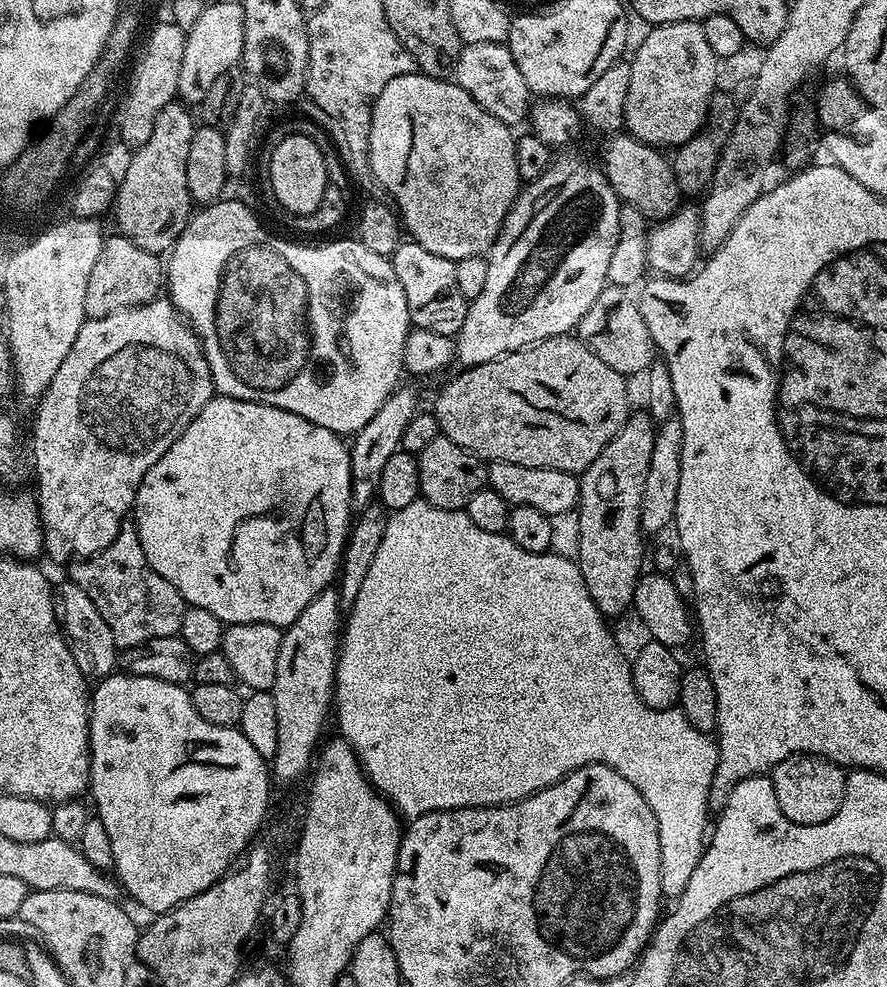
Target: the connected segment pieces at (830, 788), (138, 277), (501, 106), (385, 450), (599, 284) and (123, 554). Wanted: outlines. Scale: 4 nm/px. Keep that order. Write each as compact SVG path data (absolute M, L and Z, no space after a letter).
M804 753L783 759L770 773L778 808L796 825L820 825L829 821L845 798L846 776L841 765Z
M109 235L102 246L102 254L98 254L98 262L94 262L90 283L86 285L86 317L90 320L106 318L106 314L118 310L142 306L157 299L165 284L166 268L157 253L142 250L142 246L125 236Z
M505 43L465 45L459 54L454 80L460 88L471 94L488 114L494 115L503 124L517 126L516 124L523 119L527 119L532 105L532 95Z
M406 384L401 385L388 396L386 402L382 404L370 422L360 432L355 433L349 447L353 509L364 509L377 499L376 491L378 490L378 482L382 478L382 469L386 466L387 459L401 449L403 431L406 430L407 423L410 422L412 417L416 416L419 408L415 390L406 386Z
M560 156L553 159L552 164L542 174L542 178L529 180L521 187L516 201L512 203L512 209L506 214L504 225L500 227L498 238L493 242L492 249L486 253L486 259L490 271L486 277L486 287L478 298L474 298L468 305L468 313L462 322L459 332L454 337L454 360L464 368L472 368L475 364L490 362L499 356L505 356L508 352L517 352L519 348L529 348L531 344L541 344L543 340L549 340L555 336L567 336L575 329L576 323L594 306L598 294L608 284L608 271L610 270L610 257L614 255L614 246L618 246L618 230L620 229L620 205L622 201L616 195L614 186L608 181L607 174L599 163L591 164L580 156Z
M121 523L110 546L93 556L77 559L71 568L70 579L82 586L86 598L98 606L98 614L102 614L106 626L110 626L110 634L114 634L117 649L133 648L154 638L179 633L186 607L184 599L150 562L146 562L135 523Z

